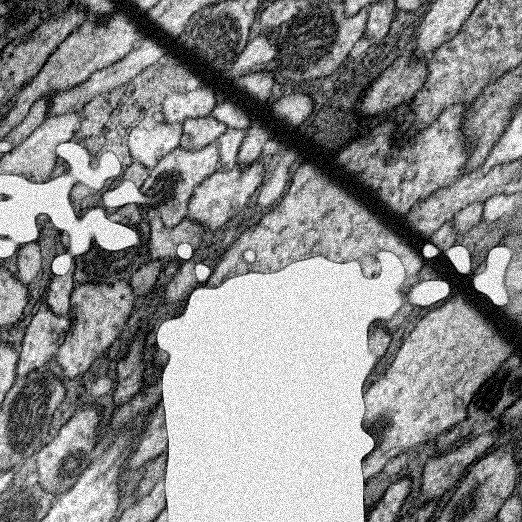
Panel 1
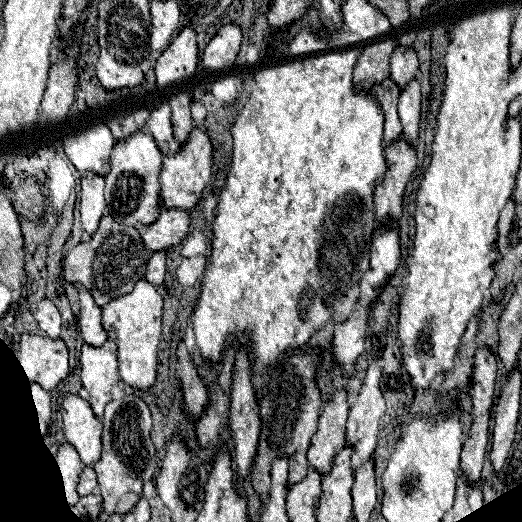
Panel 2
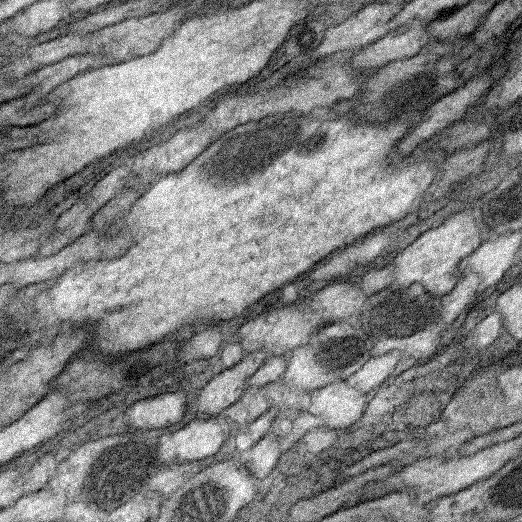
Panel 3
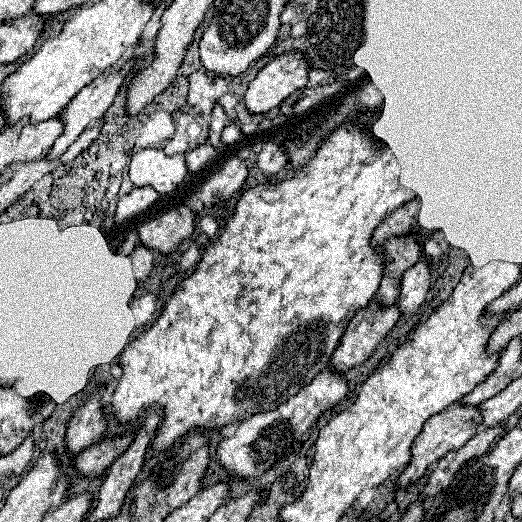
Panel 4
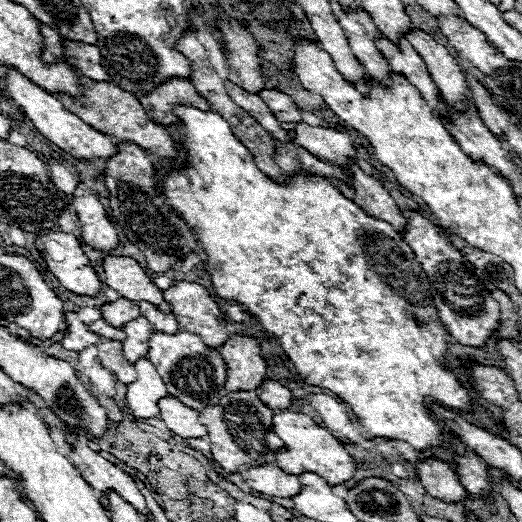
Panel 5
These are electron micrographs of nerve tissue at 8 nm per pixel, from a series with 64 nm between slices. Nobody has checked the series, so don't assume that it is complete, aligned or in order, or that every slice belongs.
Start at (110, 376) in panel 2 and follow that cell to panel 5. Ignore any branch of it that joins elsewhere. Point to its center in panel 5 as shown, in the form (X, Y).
(318, 500)

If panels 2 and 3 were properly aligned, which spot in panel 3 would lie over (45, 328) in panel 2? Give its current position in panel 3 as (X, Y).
(500, 325)

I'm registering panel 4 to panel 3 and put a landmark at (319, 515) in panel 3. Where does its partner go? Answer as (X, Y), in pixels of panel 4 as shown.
(126, 58)

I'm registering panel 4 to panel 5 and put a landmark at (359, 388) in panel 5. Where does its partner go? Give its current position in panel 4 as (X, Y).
(161, 349)

